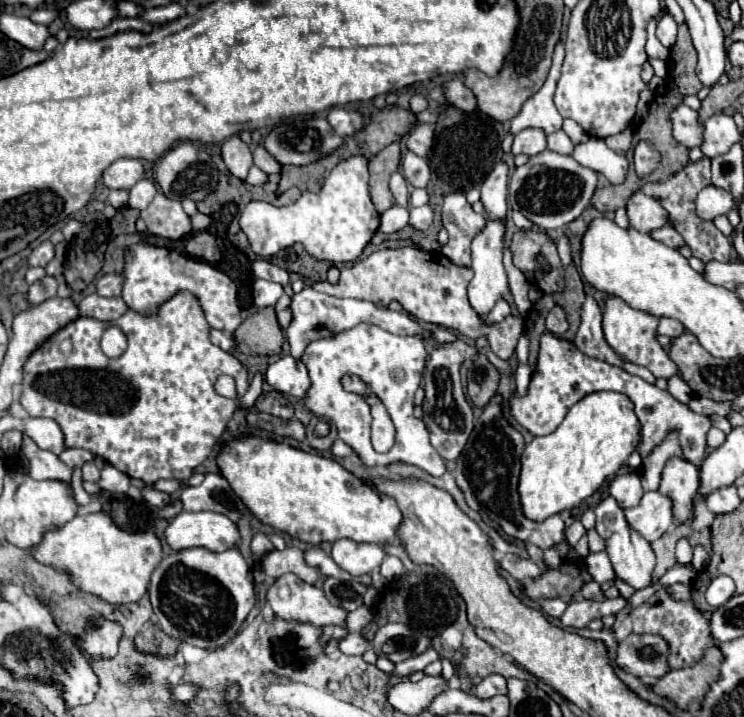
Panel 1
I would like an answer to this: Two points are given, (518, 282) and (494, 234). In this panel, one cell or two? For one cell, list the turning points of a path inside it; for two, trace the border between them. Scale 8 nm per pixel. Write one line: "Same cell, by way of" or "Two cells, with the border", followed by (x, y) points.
Two cells, with the border (505, 243), (503, 245), (503, 263), (509, 278), (510, 292)

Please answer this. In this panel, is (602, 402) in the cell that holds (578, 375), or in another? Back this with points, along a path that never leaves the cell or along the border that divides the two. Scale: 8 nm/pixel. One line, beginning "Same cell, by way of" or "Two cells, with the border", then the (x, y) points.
Two cells, with the border (570, 408), (579, 401), (582, 401), (582, 398), (585, 398), (587, 395), (601, 391), (619, 392), (620, 394), (625, 394), (630, 400)

